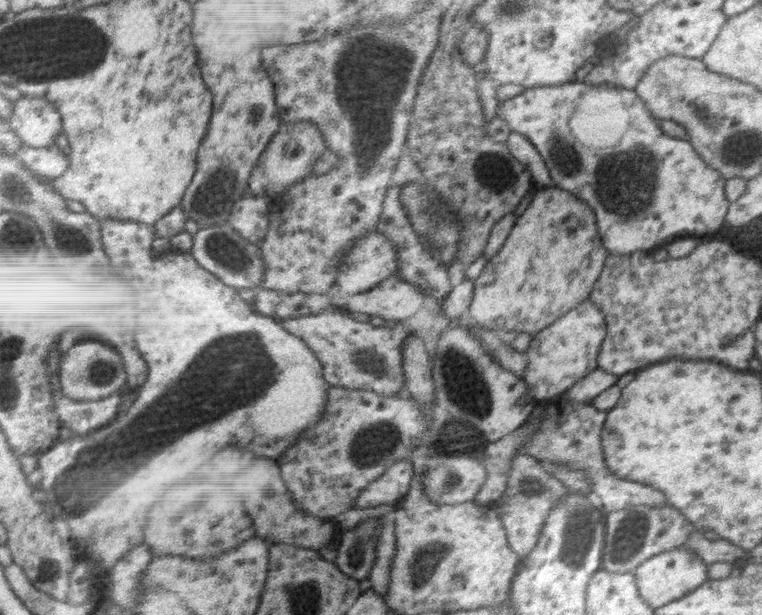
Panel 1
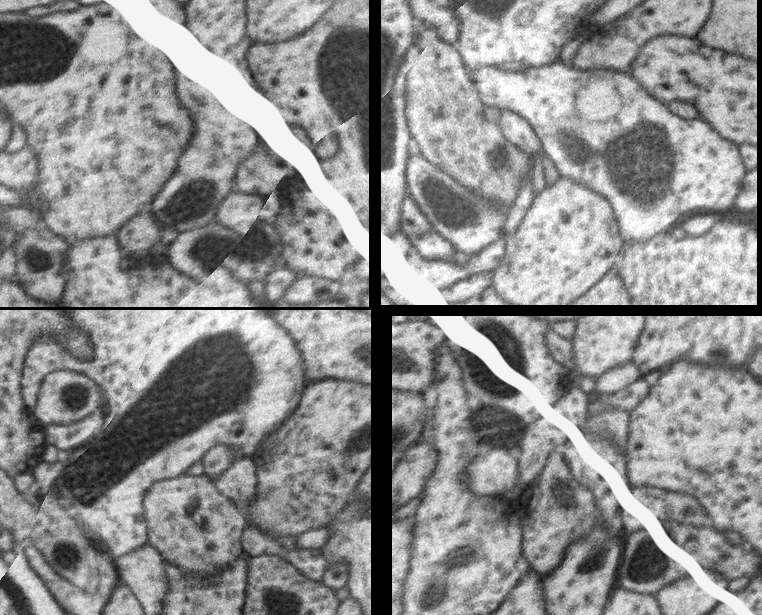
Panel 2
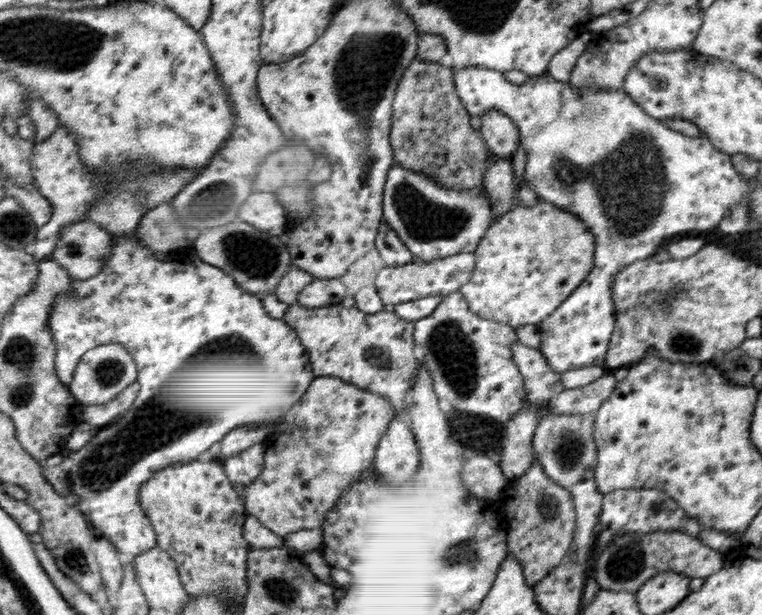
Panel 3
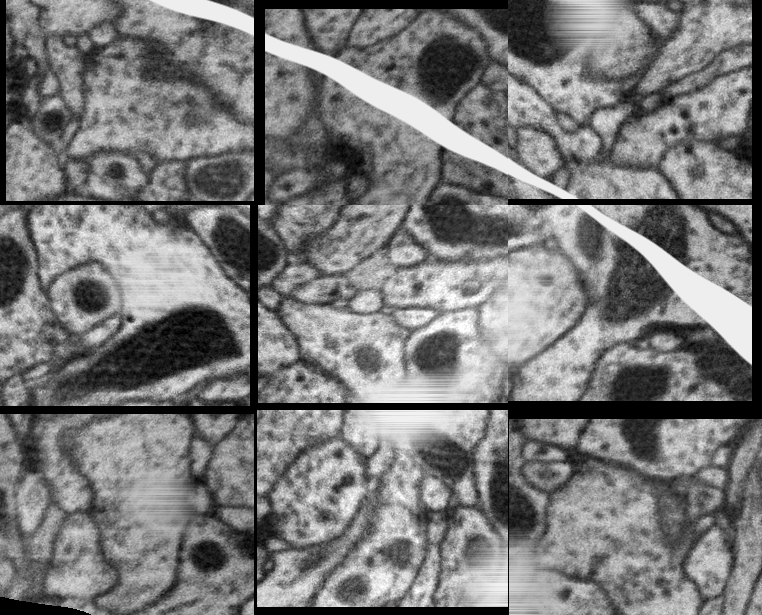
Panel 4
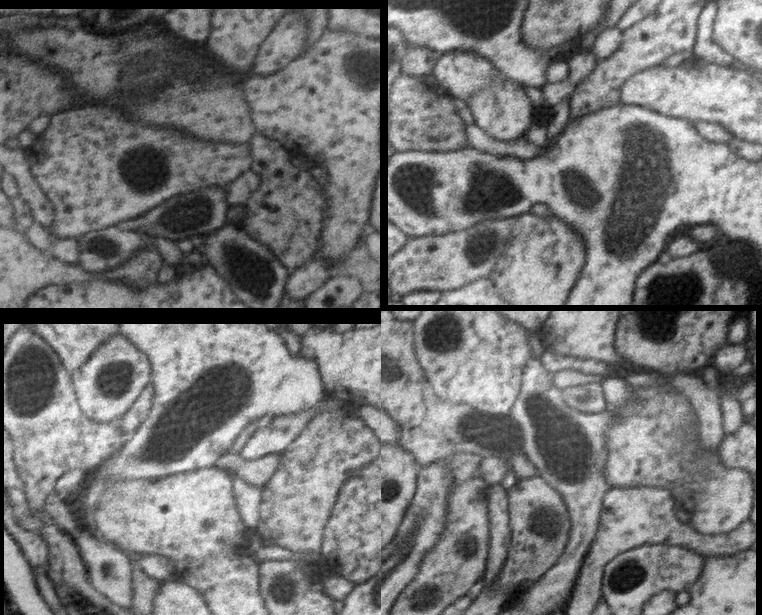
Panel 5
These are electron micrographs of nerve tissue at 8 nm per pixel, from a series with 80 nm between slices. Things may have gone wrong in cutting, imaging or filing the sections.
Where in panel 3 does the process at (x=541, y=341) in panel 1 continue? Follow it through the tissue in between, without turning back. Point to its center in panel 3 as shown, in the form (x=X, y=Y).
(x=640, y=185)

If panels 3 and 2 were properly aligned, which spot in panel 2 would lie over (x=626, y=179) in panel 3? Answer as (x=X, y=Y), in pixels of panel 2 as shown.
(x=638, y=160)

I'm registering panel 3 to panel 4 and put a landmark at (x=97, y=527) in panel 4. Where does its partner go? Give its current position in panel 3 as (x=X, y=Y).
(x=176, y=563)

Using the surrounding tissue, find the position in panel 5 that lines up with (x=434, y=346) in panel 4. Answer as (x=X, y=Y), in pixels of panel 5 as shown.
(x=442, y=331)

